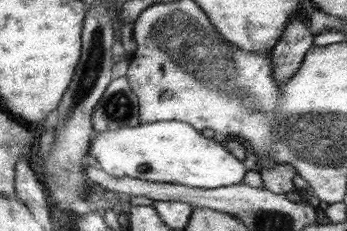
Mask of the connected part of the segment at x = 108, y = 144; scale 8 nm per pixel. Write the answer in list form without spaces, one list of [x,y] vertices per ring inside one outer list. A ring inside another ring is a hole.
[[[180,121],[140,123],[134,126],[121,126],[118,130],[110,130],[110,132],[100,132],[96,138],[92,138],[87,154],[96,159],[100,169],[106,174],[116,178],[127,176],[150,182],[183,184],[190,188],[211,189],[240,184],[248,172],[242,162],[228,152],[224,143],[216,143],[213,139],[205,138],[200,131],[194,130],[193,126]]]

